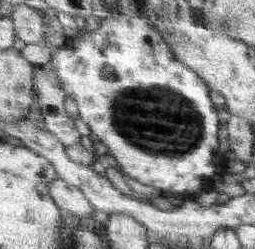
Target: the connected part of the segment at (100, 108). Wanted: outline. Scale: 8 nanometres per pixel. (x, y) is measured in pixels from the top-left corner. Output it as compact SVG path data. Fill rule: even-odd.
M122 16L122 18L104 19L100 23L101 27L92 32L88 38L78 38L78 40L74 40L72 46L62 48L60 52L54 54L54 70L59 76L59 83L63 90L68 92L70 96L76 96L76 100L80 104L80 116L91 127L98 139L110 147L110 161L117 164L128 177L154 188L173 192L176 197L180 194L195 193L198 195L204 190L213 190L214 178L228 169L226 168L224 150L220 150L222 124L220 124L220 110L216 108L215 102L212 102L211 86L198 73L190 69L190 66L186 65L184 61L178 60L177 54L174 53L169 41L162 36L161 30L157 26L150 25L147 19L138 16Z

